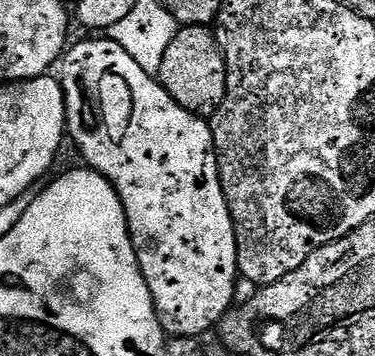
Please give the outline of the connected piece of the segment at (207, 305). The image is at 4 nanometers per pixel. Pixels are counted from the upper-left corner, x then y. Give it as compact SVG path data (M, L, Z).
M88 36L85 42L80 42L77 46L75 44L69 45L64 51L62 65L59 67L59 70L60 87L64 90L64 103L66 104L67 133L70 135L71 141L72 138L76 141L76 146L80 149L81 156L88 161L85 163L91 169L98 171L115 188L122 200L122 208L126 212L128 231L132 237L136 259L140 265L142 276L150 288L150 296L160 321L160 327L163 328L165 335L168 336L178 338L204 336L204 333L211 326L213 329L220 319L229 310L233 309L234 286L238 275L236 269L236 233L234 232L232 217L222 192L220 169L216 163L216 149L212 139L211 125L196 114L186 112L186 108L182 108L177 104L153 75L146 73L142 68L138 68L138 60L134 60L134 56L130 56L130 52L126 52L123 42L115 41L111 37Z

